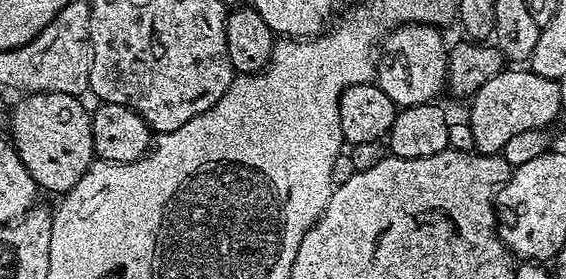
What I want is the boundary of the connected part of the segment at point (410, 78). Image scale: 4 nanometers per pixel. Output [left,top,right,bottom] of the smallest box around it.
[375,23,449,108]

